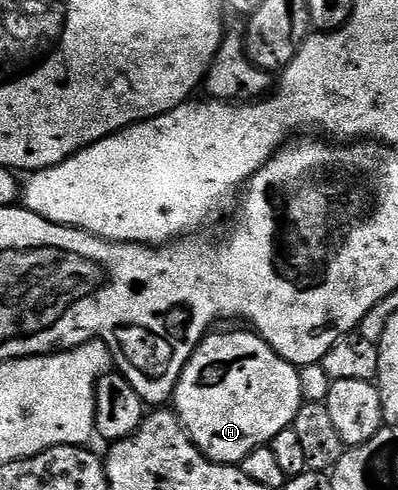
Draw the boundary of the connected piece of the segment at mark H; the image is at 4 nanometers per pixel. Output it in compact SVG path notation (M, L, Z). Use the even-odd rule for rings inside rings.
M256 331L221 332L218 336L206 335L193 351L183 374L177 380L177 390L171 401L186 434L193 439L200 455L215 464L240 465L247 454L256 448L264 448L279 434L279 430L292 428L295 414L302 406L299 390L298 365L287 362Z

